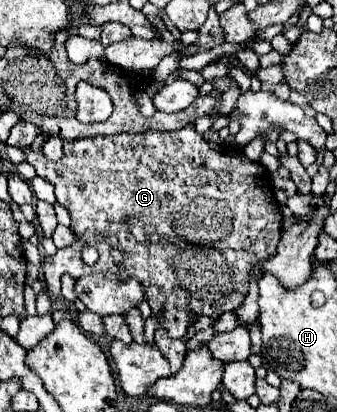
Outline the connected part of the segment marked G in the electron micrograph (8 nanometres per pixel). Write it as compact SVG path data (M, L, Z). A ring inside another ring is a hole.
M187 125L179 131L145 131L145 133L117 133L117 135L109 135L109 137L85 137L85 139L73 139L63 143L63 157L59 161L49 161L43 157L41 151L31 151L29 147L25 149L27 155L27 163L31 163L37 171L39 177L43 177L45 181L49 181L55 187L55 197L57 203L61 203L69 215L71 215L71 231L77 237L75 243L87 243L87 245L95 247L98 251L98 260L92 265L93 273L105 273L111 271L117 277L135 277L139 279L139 283L143 283L143 291L145 291L145 301L151 305L151 313L157 315L161 313L161 329L167 331L167 335L171 339L181 339L187 335L187 327L189 327L189 319L199 319L199 317L211 317L217 319L221 317L225 311L233 311L237 309L247 295L249 289L249 273L251 269L269 259L271 255L275 255L279 237L281 237L281 223L283 223L283 215L281 215L281 207L277 205L275 197L273 197L273 187L271 187L271 177L269 171L261 165L261 163L253 163L253 161L245 161L239 149L229 149L229 147L221 147L221 149L211 149L207 145L207 141L195 131L193 125ZM111 249L119 249L125 251L125 259L123 263L115 263L111 259Z

